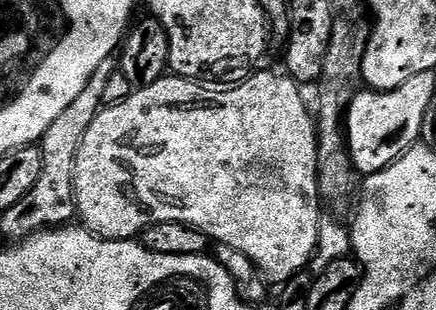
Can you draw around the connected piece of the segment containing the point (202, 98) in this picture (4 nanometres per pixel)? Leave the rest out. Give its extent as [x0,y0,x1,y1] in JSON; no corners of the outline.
[75,71,321,285]

